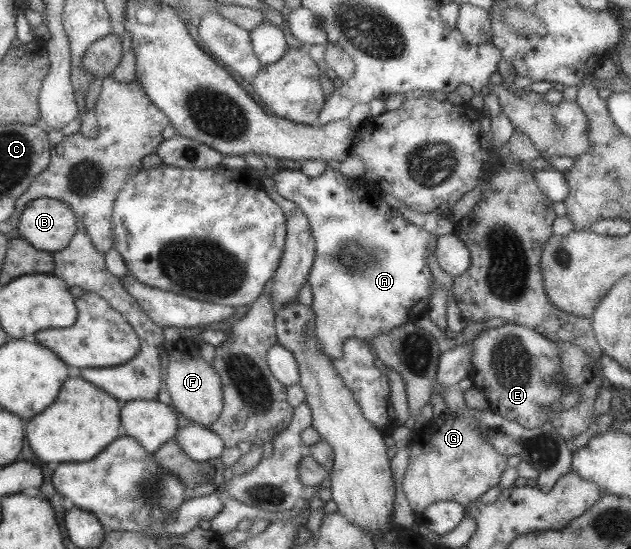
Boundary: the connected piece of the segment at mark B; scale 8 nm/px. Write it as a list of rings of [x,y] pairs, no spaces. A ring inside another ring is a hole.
[[[50,198],[32,199],[20,211],[16,229],[39,251],[54,253],[68,245],[76,233],[76,216],[64,202]]]

